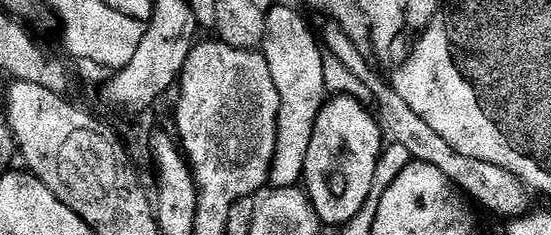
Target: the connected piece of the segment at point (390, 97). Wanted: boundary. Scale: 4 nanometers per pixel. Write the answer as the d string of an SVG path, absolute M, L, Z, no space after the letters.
M323 18L318 22L320 24L319 28L317 24L317 36L322 47L331 56L337 58L350 73L360 79L367 89L370 89L374 98L374 107L377 109L377 119L384 133L390 139L392 136L400 144L396 145L412 161L437 166L437 170L441 170L441 174L448 176L464 197L470 198L476 205L479 203L485 211L492 212L495 216L519 218L528 211L528 209L526 210L527 196L529 197L527 185L522 184L512 172L501 166L493 166L491 162L481 162L477 158L469 158L465 154L453 150L453 146L449 146L449 142L445 142L445 138L441 138L441 134L437 134L437 130L433 130L433 126L429 126L429 122L425 122L425 118L421 118L421 114L416 114L409 107L409 102L405 102L405 98L401 98L401 94L397 94L395 87L384 77L382 80L371 69L370 62L363 57L366 56L364 49L353 46L353 42L349 42L349 38L345 38L341 28L333 21Z

